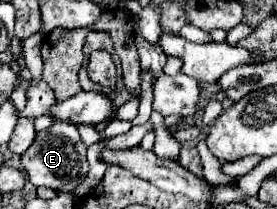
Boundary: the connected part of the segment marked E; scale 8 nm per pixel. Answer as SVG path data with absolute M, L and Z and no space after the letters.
M53 122L47 130L37 132L33 144L21 154L21 166L33 186L47 186L59 192L71 192L87 174L87 146L79 138L79 130L69 122Z

